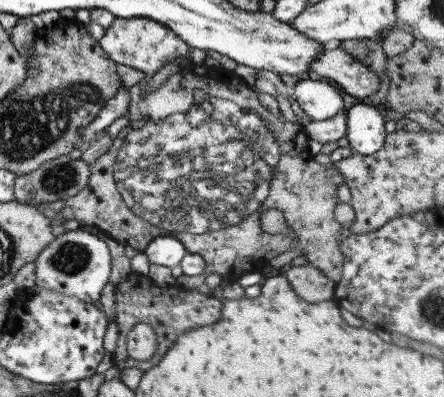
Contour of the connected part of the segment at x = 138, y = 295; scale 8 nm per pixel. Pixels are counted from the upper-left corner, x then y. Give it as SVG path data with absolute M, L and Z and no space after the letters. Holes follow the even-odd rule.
M132 272L124 281L115 285L115 302L116 302L116 318L118 323L119 337L117 340L116 352L113 353L115 365L120 368L139 368L141 371L148 370L152 366L158 364L158 360L162 358L162 354L172 346L172 342L181 334L176 330L176 322L174 322L174 312L172 308L178 304L176 300L172 300L172 296L180 296L180 304L184 304L187 298L192 298L189 291L185 291L184 287L180 288L160 288L160 285L152 283L152 280L145 275ZM136 324L149 324L156 335L158 341L158 350L150 360L133 360L127 352L128 340L127 334Z

